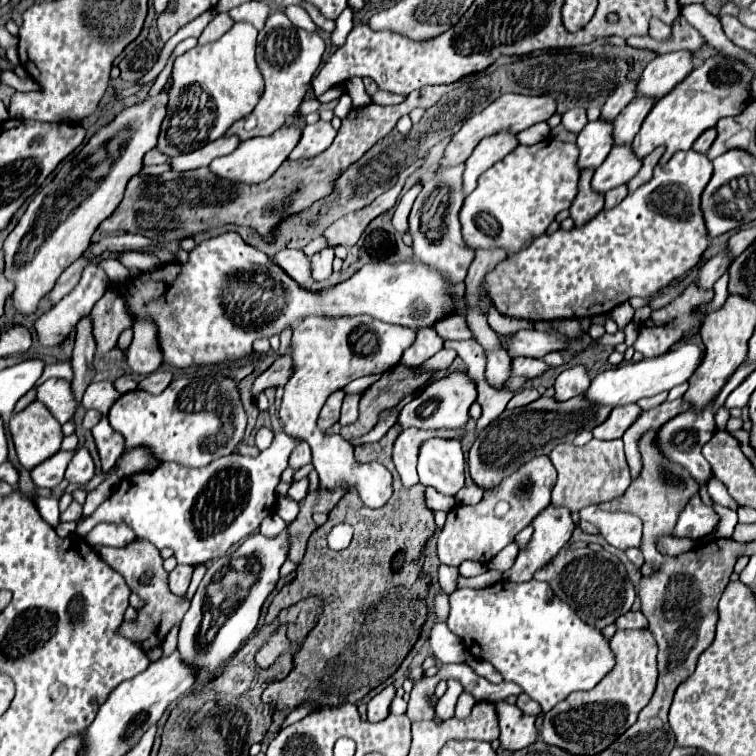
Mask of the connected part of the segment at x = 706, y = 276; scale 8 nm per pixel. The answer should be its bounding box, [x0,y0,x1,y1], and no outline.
[697,252,733,290]

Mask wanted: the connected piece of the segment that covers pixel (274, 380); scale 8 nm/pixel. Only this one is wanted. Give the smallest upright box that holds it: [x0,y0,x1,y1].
[251,352,291,396]

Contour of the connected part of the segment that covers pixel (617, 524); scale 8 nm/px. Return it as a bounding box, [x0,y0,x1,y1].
[579,506,643,550]

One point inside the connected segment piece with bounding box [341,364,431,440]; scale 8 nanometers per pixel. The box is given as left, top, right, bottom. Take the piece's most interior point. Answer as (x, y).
(395, 384)

